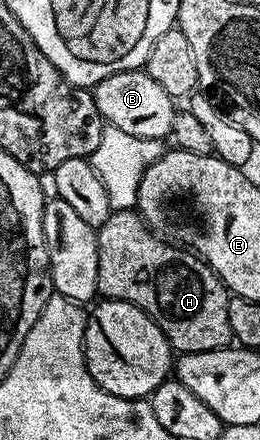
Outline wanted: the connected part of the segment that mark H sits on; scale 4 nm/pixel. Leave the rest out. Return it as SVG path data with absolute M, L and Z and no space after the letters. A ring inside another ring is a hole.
M134 210L113 211L108 216L108 220L104 220L104 224L97 227L96 233L98 235L98 294L101 295L103 299L113 300L115 302L127 302L143 310L145 314L157 324L160 332L164 332L164 336L170 341L171 347L173 347L178 354L221 350L231 345L234 333L228 324L228 304L230 303L232 295L224 283L214 275L212 268L206 265L197 254L177 244L171 244L164 238L159 238L158 235L147 226L146 219Z

